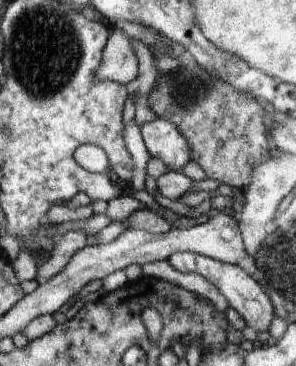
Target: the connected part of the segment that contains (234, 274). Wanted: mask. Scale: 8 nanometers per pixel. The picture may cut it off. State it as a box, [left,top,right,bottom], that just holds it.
[167,251,275,332]

